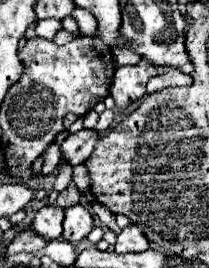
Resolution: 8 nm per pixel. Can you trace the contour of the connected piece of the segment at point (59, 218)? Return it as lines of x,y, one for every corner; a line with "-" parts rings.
45,206
33,218
33,230
45,240
61,238
61,222
63,222
63,208
59,206

